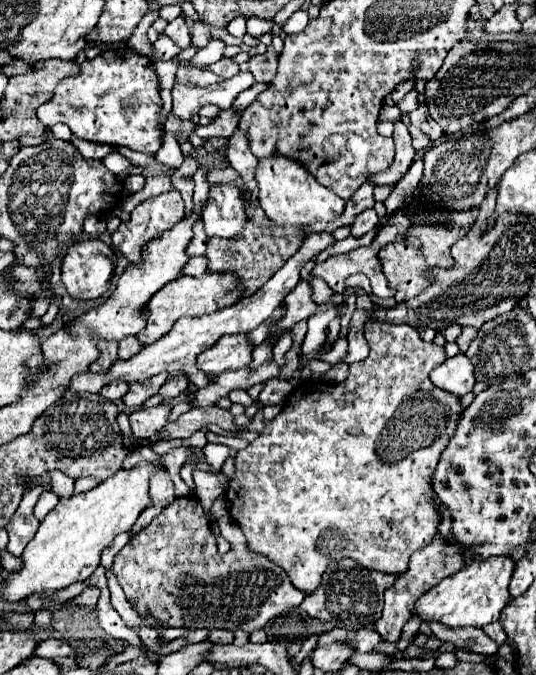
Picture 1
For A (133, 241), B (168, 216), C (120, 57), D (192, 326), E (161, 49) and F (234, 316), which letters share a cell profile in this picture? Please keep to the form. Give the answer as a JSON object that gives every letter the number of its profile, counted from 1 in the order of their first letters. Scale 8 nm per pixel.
{"A":1,"B":1,"C":2,"D":3,"E":4,"F":3}

